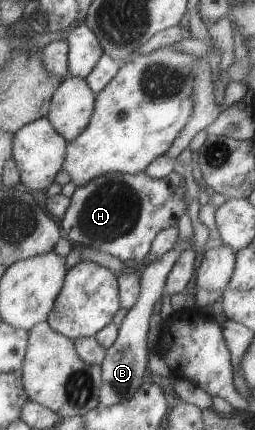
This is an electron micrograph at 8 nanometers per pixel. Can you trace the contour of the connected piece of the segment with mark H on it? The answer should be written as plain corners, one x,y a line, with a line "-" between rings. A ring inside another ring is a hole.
139,172
136,174
106,173
78,186
70,195
70,205
60,221
60,230
72,246
91,248
116,257
122,263
137,259
142,261
150,251
150,245
158,231
174,225
187,211
185,182
181,174
171,172
162,179
152,179

